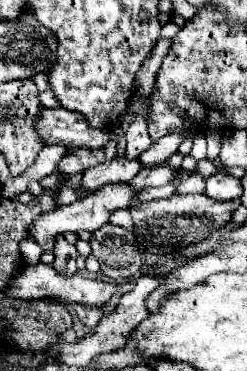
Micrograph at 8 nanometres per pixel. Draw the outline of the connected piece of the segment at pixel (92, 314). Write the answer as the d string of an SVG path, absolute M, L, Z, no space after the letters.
M78 308L78 314L80 314L82 324L86 324L92 330L96 330L96 326L102 318L102 310L96 310L96 308Z

